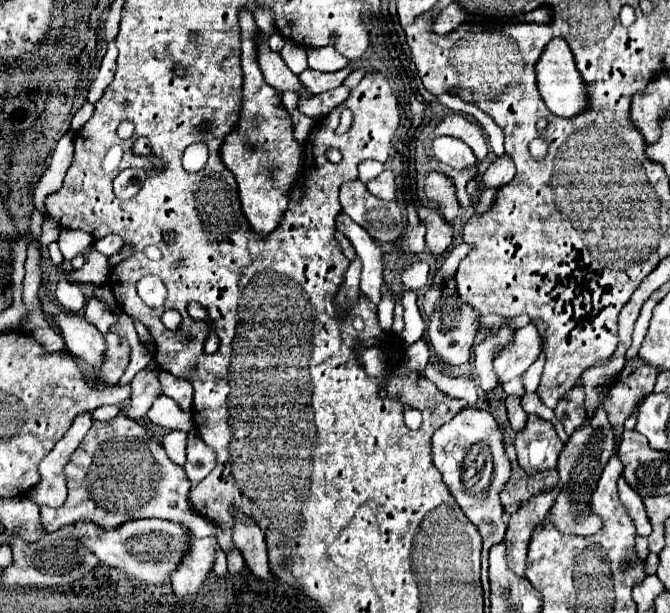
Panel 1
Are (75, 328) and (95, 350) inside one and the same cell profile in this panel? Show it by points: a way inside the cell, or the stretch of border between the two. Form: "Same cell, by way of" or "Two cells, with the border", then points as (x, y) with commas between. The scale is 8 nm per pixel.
Same cell, by way of (83, 342)

